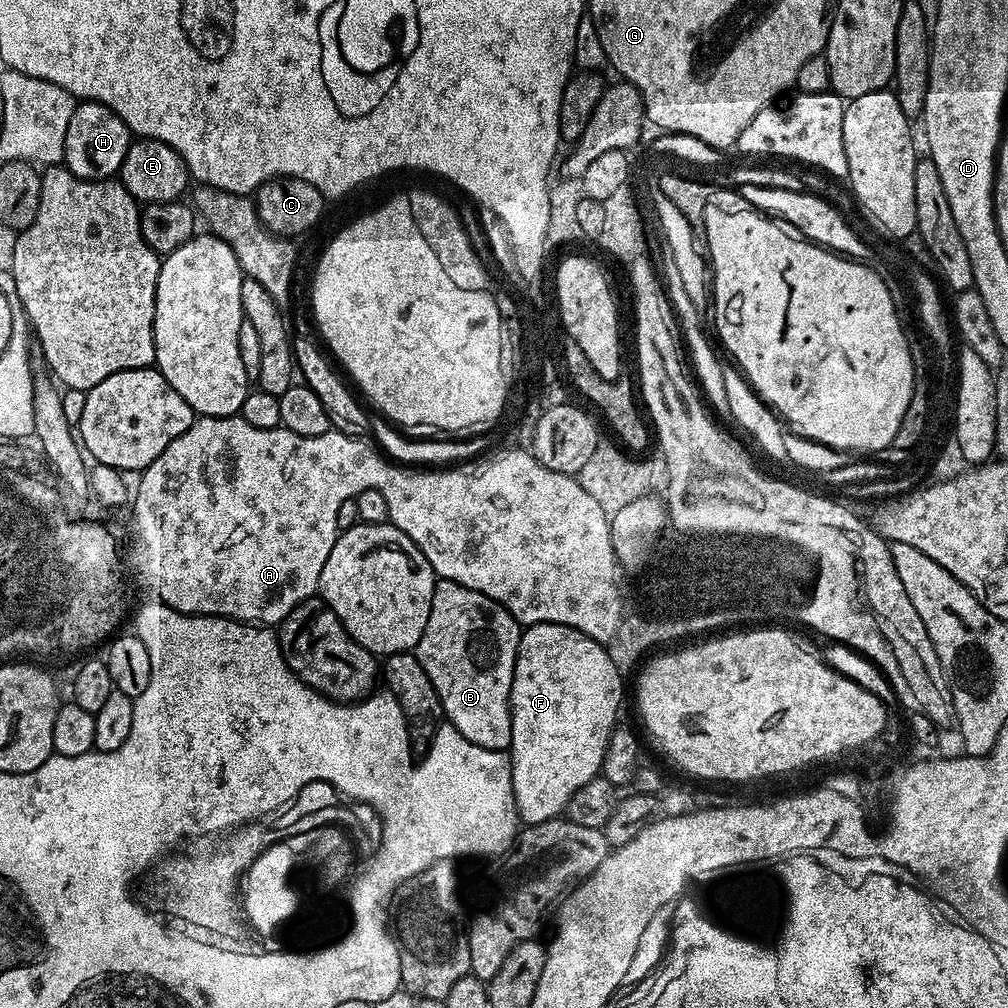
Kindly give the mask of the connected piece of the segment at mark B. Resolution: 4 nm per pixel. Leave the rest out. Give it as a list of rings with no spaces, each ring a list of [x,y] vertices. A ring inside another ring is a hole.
[[[437,579],[432,595],[430,618],[426,630],[414,649],[422,670],[434,682],[434,690],[444,706],[447,723],[452,724],[462,738],[482,746],[486,750],[503,752],[512,746],[512,679],[516,655],[520,645],[521,625],[498,602],[486,598],[478,590],[463,588],[453,580]]]

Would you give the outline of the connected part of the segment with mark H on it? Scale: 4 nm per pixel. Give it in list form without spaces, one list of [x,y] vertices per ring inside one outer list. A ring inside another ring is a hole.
[[[85,100],[77,103],[66,126],[63,167],[84,180],[107,180],[119,173],[129,143],[128,128],[122,122],[122,118],[114,114],[114,110],[93,100]]]

